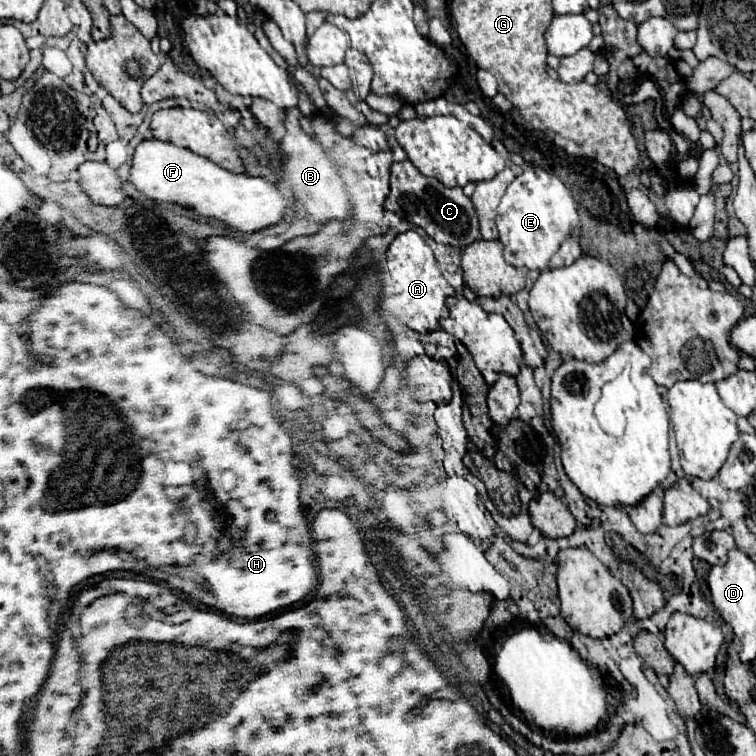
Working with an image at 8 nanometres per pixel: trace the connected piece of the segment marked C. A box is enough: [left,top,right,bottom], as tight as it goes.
[385,161,479,249]

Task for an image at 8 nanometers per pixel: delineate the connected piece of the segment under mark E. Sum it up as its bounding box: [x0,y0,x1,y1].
[497,163,577,271]

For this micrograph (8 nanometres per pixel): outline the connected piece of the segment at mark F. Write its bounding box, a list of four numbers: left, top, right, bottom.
[129,139,287,233]

